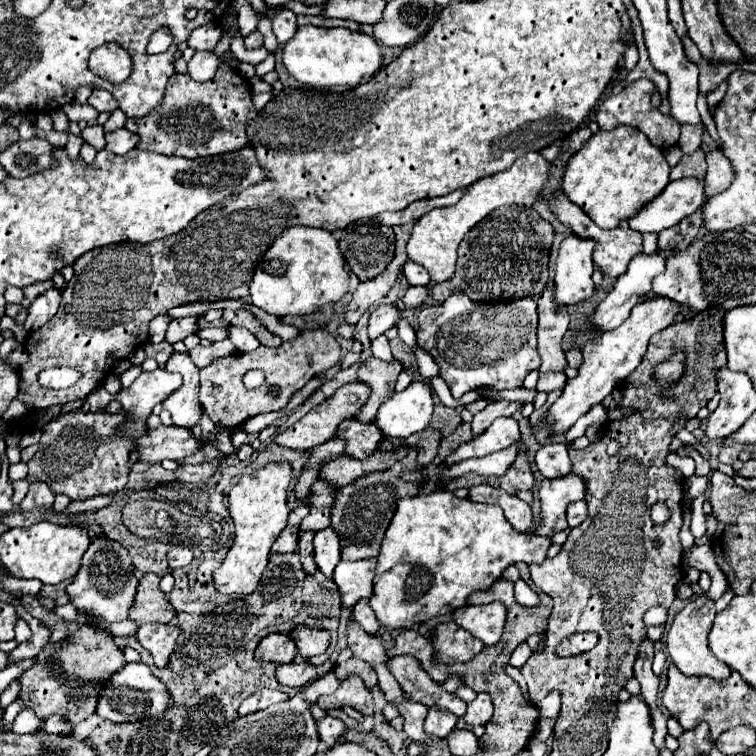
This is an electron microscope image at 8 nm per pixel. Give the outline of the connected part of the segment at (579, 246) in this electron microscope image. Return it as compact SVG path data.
M567 236L561 242L557 264L555 264L555 292L553 300L561 306L575 306L589 300L595 294L593 274L593 248L595 242L581 240L579 236Z

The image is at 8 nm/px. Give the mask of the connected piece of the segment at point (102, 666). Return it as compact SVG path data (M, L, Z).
M23 596L21 606L51 630L51 640L41 650L37 664L19 678L19 696L23 698L25 706L31 706L35 710L41 720L49 718L51 714L61 714L75 726L87 716L95 714L97 696L103 690L103 682L117 668L121 668L121 664L125 664L125 656L111 642L111 636L107 632L97 632L91 626L79 626L77 622L63 622L53 614L53 610L43 608L33 596Z

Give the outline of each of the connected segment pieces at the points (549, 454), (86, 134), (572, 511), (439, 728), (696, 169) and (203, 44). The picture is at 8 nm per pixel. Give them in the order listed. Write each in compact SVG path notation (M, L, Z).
M545 444L537 454L535 454L535 468L543 478L561 478L569 474L571 470L571 460L567 454L565 444Z
M89 124L89 126L81 132L81 136L83 136L83 140L85 140L87 144L95 146L97 150L105 148L105 130L103 130L101 124Z
M579 500L579 502L573 502L573 504L567 506L567 524L569 524L569 528L579 526L585 518L587 518L587 504L585 504L585 500Z
M431 708L425 718L423 730L425 730L425 734L445 740L453 732L455 724L457 724L457 716L453 716L451 712L441 712L439 708Z
M697 150L697 152L689 154L689 156L683 156L681 162L675 168L671 168L669 180L681 180L681 178L697 178L697 180L703 180L705 170L707 170L705 152L703 150Z
M205 24L197 30L191 32L187 44L195 50L207 50L207 52L213 52L213 48L217 46L217 42L221 40L223 36L223 30L219 24Z

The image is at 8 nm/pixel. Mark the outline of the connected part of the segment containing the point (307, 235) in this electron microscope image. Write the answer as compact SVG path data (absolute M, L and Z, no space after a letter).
M307 226L287 228L281 234L281 238L277 238L273 242L273 246L265 252L265 256L259 262L259 266L255 268L253 280L249 284L251 304L255 304L257 308L261 308L273 316L311 314L323 304L341 300L347 294L347 290L349 290L349 272L345 270L345 260L337 246L337 240L331 236L331 232L327 232L323 228L307 228Z

